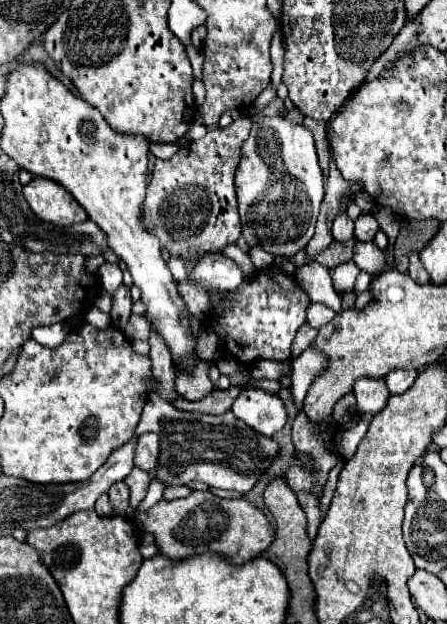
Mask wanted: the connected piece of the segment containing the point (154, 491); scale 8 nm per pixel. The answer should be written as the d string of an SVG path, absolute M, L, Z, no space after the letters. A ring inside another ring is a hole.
M153 479L153 481L151 481L151 485L149 485L149 493L147 493L145 501L143 501L143 503L141 503L137 509L139 509L139 511L145 511L149 505L155 505L155 501L159 501L159 499L161 499L163 489L165 489L165 485L163 485L161 481Z

